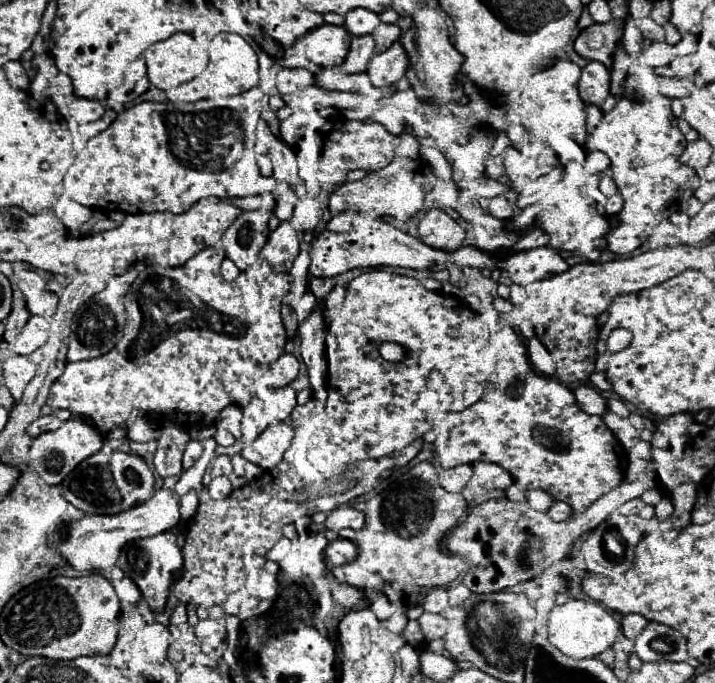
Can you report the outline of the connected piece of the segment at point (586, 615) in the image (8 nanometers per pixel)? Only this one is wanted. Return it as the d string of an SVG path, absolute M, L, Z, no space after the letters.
M570 598L566 604L554 606L550 610L548 634L550 634L550 642L556 648L560 648L564 654L574 658L586 658L600 654L614 642L618 634L618 622L612 618L612 614L604 604L598 604L588 598Z

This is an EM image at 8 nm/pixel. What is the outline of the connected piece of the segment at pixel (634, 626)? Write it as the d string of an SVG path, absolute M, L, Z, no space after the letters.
M626 614L620 622L620 634L624 634L626 638L634 640L638 636L638 632L648 624L648 620L642 614Z

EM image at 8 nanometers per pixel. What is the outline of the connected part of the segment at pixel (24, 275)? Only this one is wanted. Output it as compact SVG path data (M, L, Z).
M12 264L12 268L14 268L14 284L26 296L28 312L48 320L56 310L58 294L46 288L46 280L36 270L28 270L22 264Z

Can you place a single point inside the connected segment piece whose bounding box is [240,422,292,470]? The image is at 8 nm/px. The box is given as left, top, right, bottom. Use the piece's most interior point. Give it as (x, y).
(266, 452)

